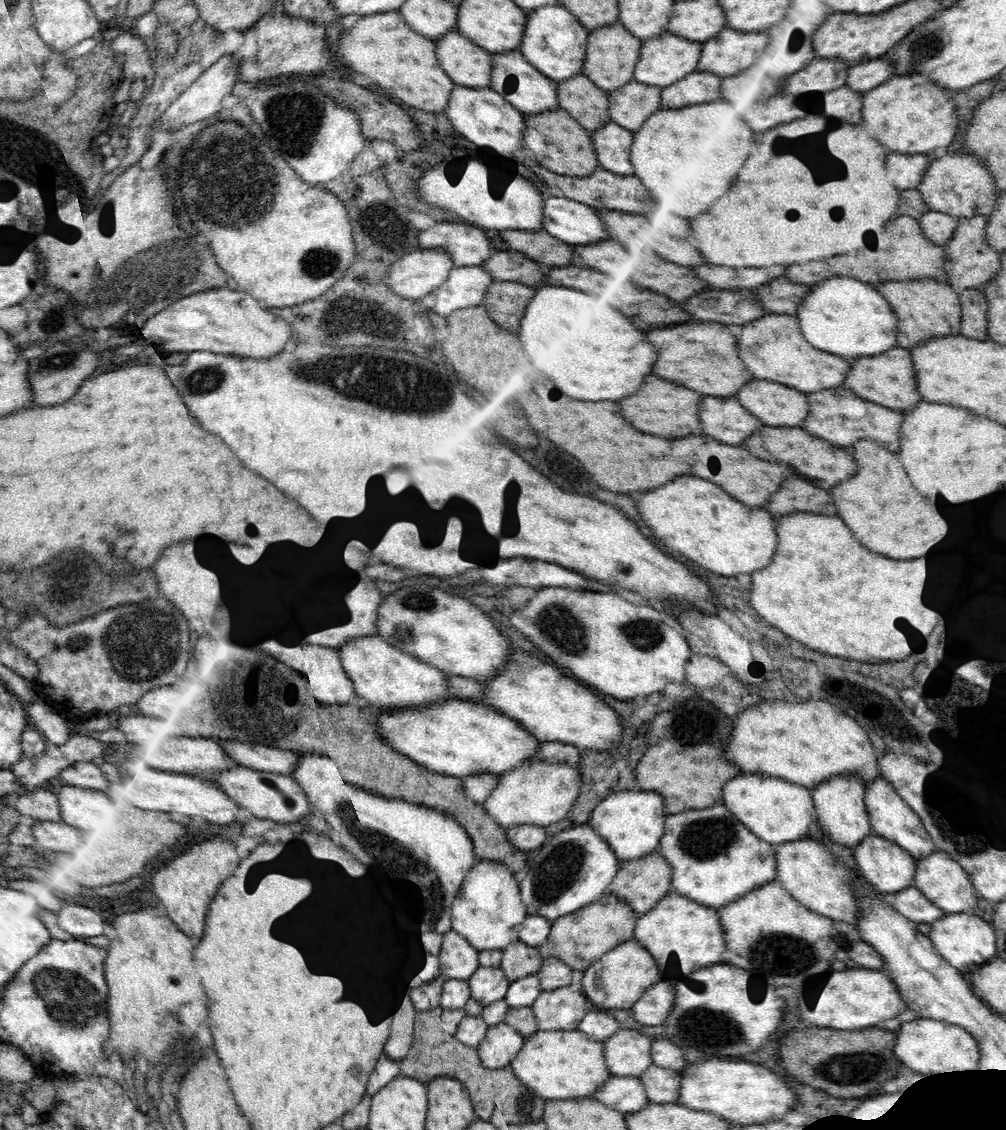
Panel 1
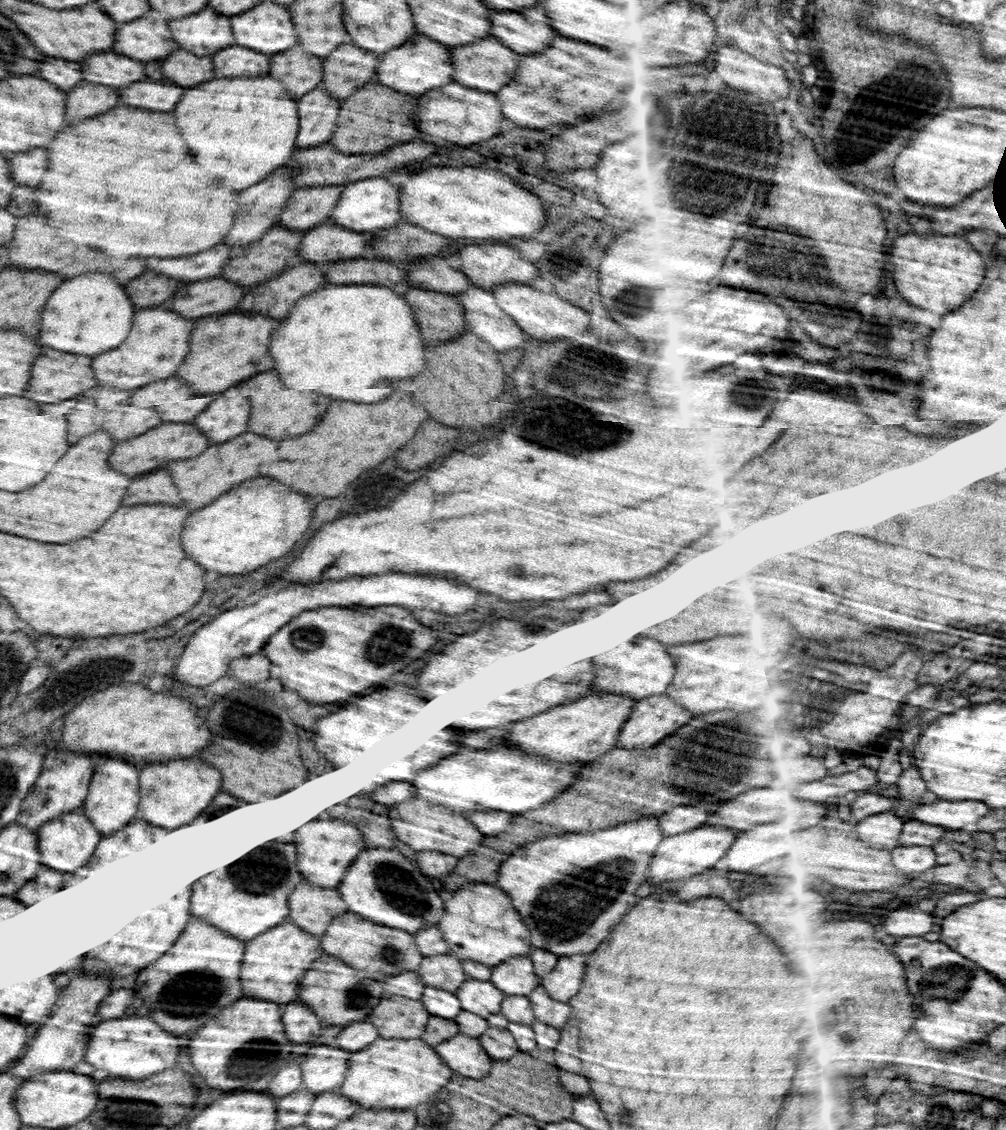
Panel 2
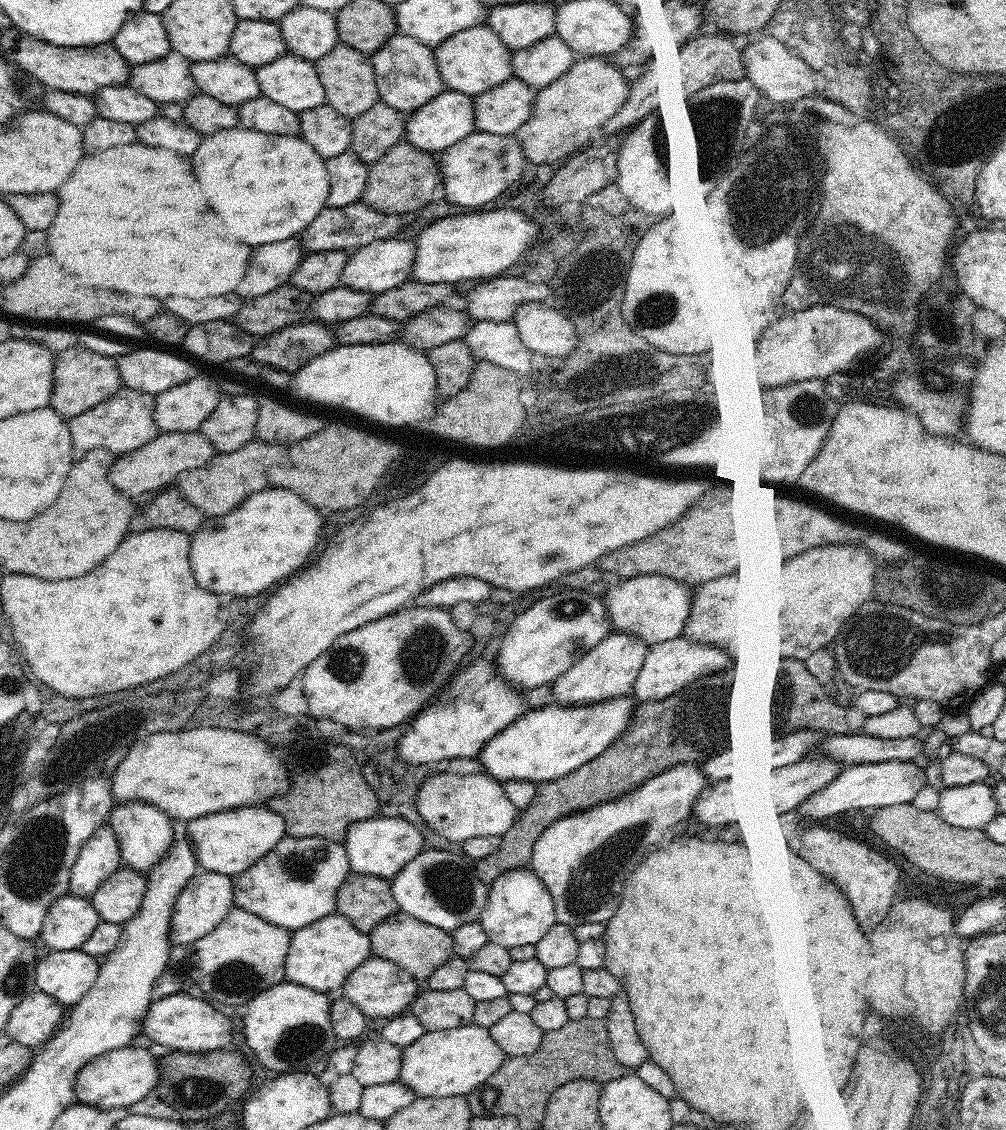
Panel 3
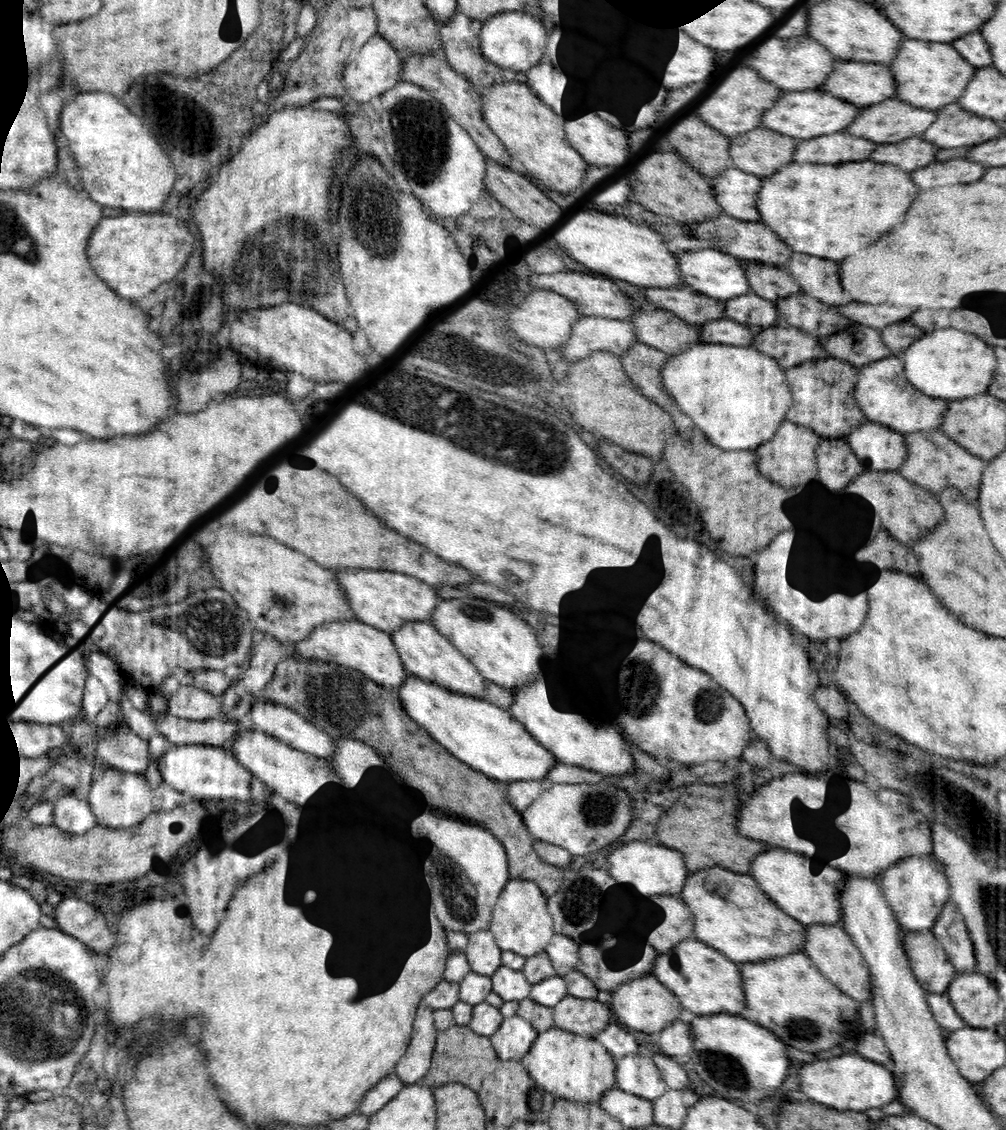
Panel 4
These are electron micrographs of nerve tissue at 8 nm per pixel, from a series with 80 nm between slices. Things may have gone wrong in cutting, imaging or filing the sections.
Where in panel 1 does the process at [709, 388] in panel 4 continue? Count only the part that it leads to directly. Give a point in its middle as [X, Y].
[588, 351]

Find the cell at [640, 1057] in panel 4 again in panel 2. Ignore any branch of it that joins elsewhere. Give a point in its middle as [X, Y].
[323, 1067]

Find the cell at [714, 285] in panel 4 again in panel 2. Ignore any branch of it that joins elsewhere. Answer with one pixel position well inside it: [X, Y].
[373, 204]

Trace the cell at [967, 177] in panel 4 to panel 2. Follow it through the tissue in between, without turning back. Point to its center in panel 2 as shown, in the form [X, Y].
[162, 97]

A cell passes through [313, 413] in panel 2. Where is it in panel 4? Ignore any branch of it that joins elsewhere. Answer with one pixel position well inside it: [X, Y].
[791, 456]

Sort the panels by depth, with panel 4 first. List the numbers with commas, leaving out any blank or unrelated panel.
4, 3, 1, 2

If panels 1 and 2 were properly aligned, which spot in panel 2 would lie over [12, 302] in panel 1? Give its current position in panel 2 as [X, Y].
[911, 299]

